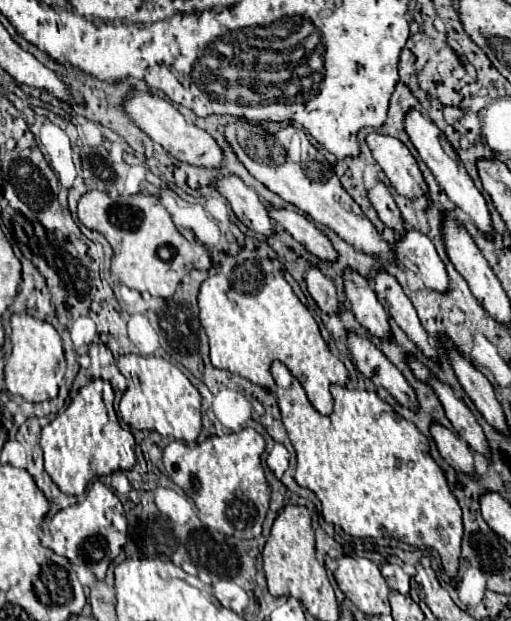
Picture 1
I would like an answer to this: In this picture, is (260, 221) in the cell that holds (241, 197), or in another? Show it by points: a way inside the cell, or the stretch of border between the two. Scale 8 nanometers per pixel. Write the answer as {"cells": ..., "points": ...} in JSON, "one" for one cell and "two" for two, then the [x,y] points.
{"cells":"one","points":[[249,209]]}

